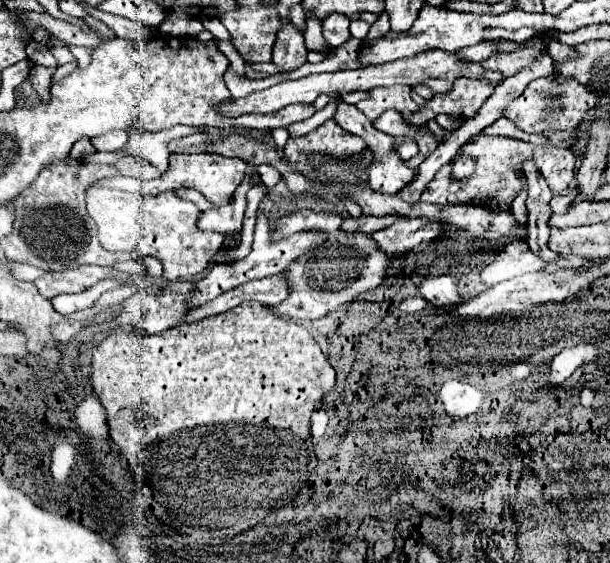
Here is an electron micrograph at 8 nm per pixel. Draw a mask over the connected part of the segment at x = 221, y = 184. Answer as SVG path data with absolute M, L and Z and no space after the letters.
M171 153L169 157L169 169L157 177L157 179L151 179L151 181L143 181L143 179L135 179L135 177L109 177L109 179L101 179L93 185L97 187L113 187L113 189L123 189L123 191L139 191L141 195L159 195L161 191L169 191L169 189L179 189L181 183L197 183L197 187L191 187L191 189L197 189L201 191L213 207L221 207L221 205L227 205L229 203L229 189L237 189L239 183L243 181L245 177L245 163L241 163L241 159L217 159L217 155L205 155L205 153L197 153L197 155L183 155L183 153Z

